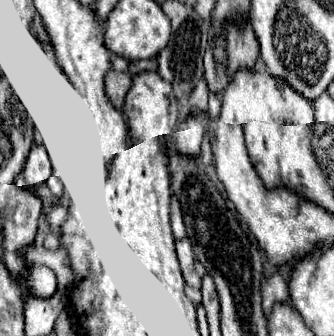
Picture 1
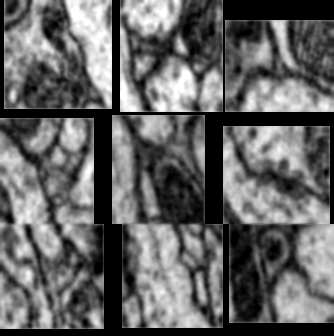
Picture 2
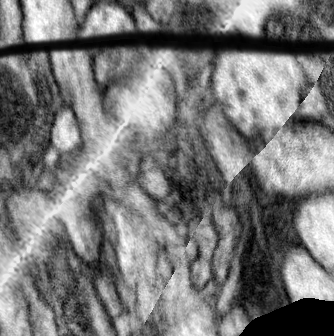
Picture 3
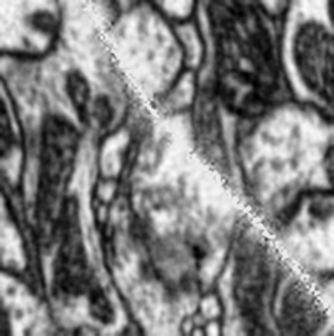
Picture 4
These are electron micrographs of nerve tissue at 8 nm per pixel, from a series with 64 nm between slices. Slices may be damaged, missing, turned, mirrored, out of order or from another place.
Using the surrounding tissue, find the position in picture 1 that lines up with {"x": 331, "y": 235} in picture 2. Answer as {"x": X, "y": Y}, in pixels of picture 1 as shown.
{"x": 333, "y": 278}

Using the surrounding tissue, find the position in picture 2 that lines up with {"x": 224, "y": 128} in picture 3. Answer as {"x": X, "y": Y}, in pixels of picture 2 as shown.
{"x": 232, "y": 163}

